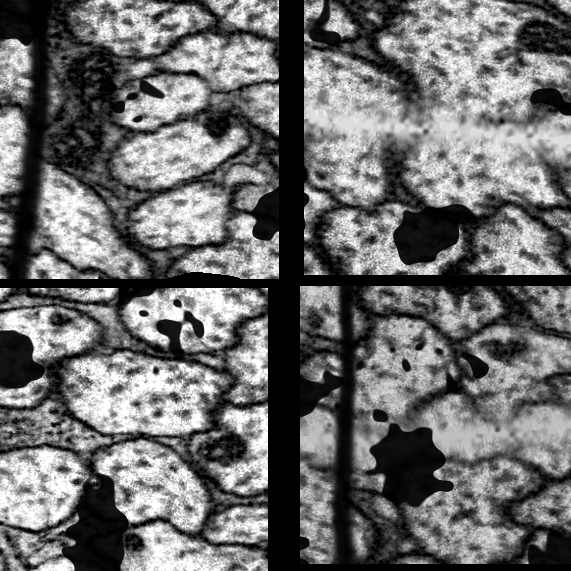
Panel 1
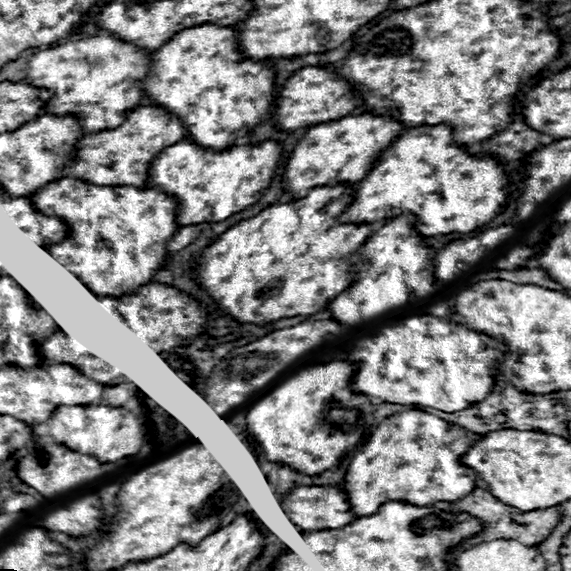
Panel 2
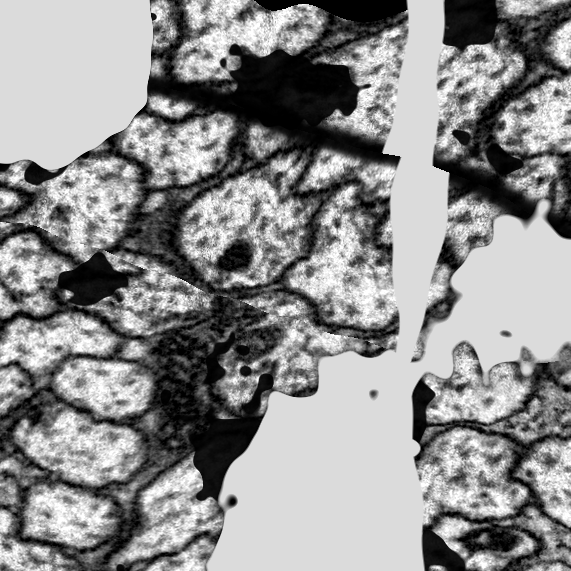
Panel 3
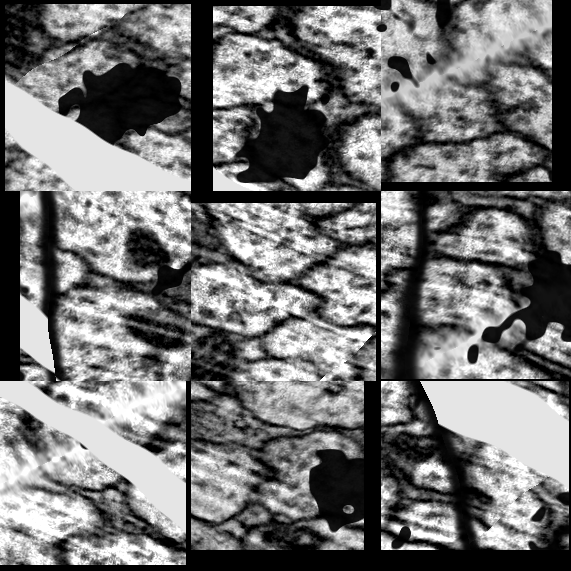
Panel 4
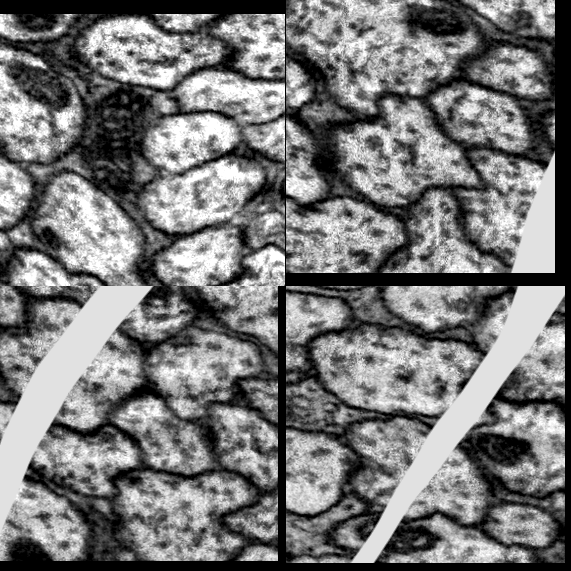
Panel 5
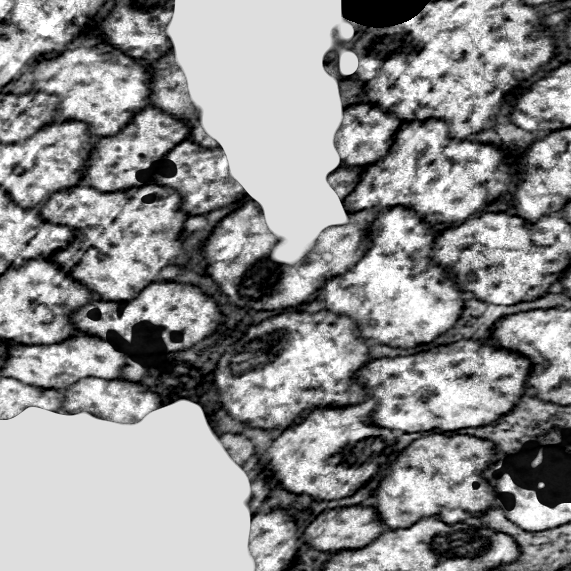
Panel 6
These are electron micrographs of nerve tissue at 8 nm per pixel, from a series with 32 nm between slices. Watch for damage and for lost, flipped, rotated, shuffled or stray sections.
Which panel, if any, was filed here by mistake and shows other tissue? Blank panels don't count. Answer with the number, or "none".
none

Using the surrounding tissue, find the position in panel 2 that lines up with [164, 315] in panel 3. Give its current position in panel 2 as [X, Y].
[163, 337]

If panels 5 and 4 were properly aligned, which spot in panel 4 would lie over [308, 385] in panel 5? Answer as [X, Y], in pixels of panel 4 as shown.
[218, 402]

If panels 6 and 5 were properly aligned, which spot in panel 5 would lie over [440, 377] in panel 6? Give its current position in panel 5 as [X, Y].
[392, 358]

